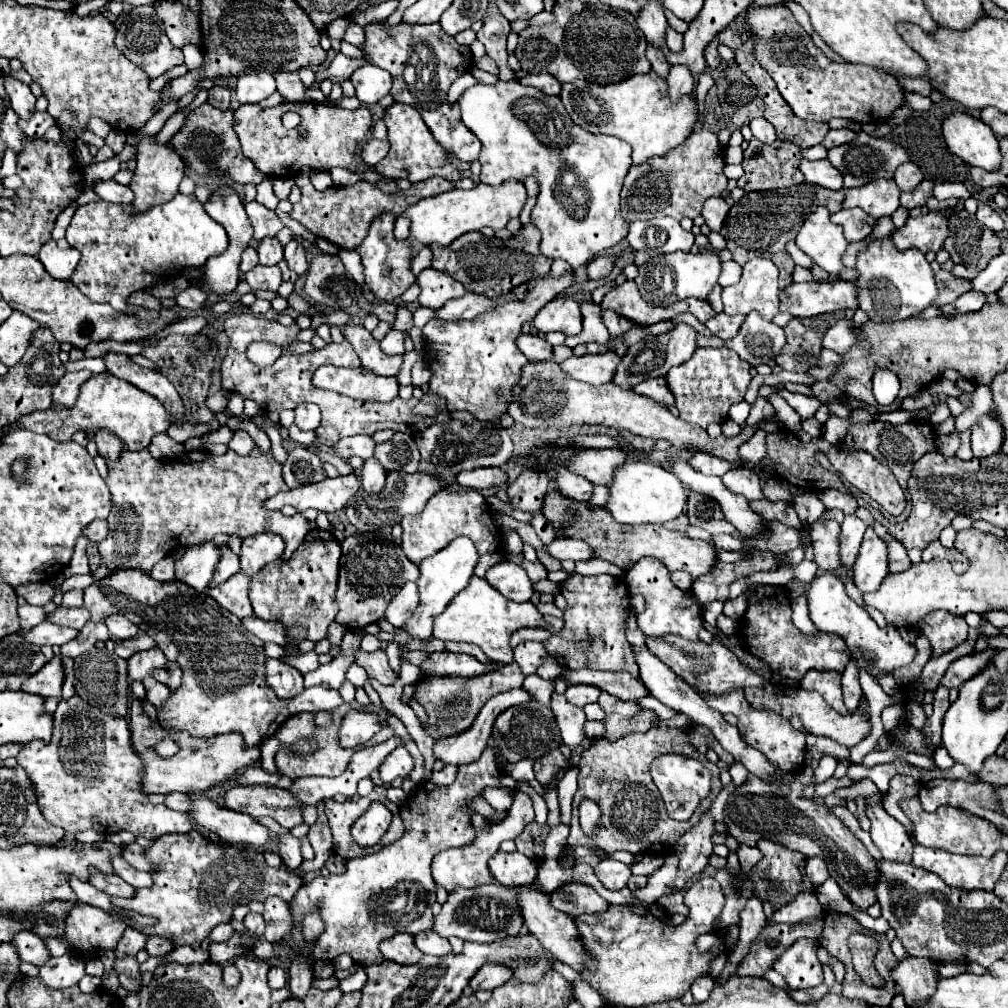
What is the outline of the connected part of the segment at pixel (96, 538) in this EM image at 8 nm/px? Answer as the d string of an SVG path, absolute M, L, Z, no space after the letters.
M93 520L93 522L85 528L85 536L91 538L91 542L99 544L99 542L107 536L107 520Z

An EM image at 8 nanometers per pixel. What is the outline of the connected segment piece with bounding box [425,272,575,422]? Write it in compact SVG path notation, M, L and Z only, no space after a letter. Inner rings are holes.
M565 272L557 278L533 278L527 282L529 292L523 304L507 302L473 320L429 320L425 326L425 342L429 344L425 346L425 362L433 374L429 380L429 392L445 398L449 412L467 410L479 420L499 422L499 416L507 412L507 404L511 402L511 388L517 384L517 374L521 372L521 366L529 362L515 344L523 322L535 318L541 306L565 292L573 282L575 272Z

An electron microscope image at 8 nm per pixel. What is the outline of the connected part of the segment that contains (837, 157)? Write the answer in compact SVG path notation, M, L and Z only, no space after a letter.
M859 132L853 138L853 142L831 148L829 150L829 160L843 174L845 188L853 188L853 186L863 186L865 182L871 182L871 180L877 180L877 178L893 178L895 168L899 164L907 162L909 154L899 144L893 144L893 142L885 140L885 138L869 136L865 132Z

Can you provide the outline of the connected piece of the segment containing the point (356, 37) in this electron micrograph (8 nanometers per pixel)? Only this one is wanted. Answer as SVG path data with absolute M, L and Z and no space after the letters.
M351 22L349 28L347 28L347 32L345 32L345 40L349 44L353 44L353 46L363 46L365 44L365 32L363 32L363 28Z

